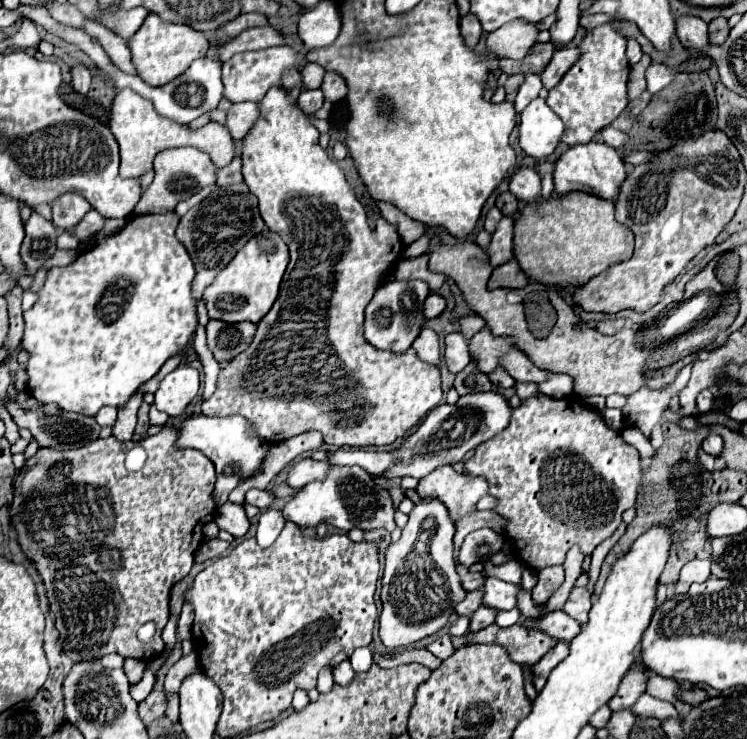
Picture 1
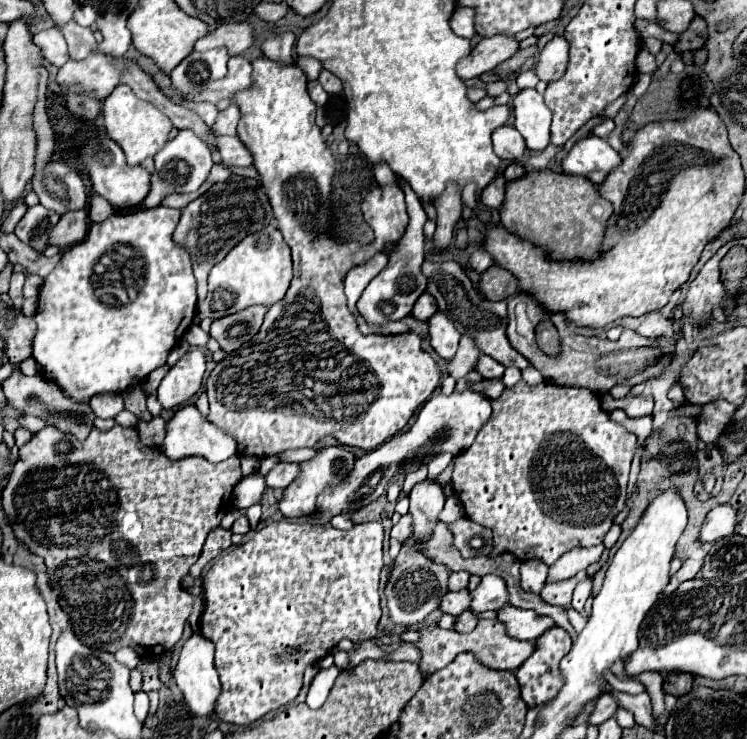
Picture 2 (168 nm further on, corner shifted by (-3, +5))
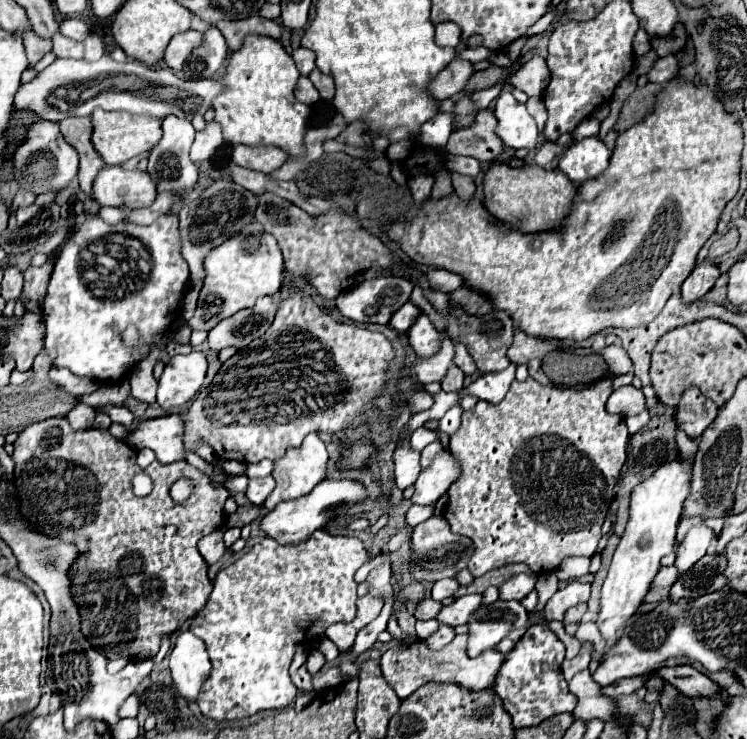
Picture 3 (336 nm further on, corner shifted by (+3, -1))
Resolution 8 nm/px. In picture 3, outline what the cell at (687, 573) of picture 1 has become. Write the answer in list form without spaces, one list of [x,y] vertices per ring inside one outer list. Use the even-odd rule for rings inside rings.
[[[677,566],[661,568],[659,574],[655,576],[653,584],[651,584],[649,594],[645,596],[645,602],[659,604],[661,600],[667,600],[667,598],[669,598],[669,590],[671,590],[673,582],[677,582],[677,578],[679,578],[679,570],[677,570]]]

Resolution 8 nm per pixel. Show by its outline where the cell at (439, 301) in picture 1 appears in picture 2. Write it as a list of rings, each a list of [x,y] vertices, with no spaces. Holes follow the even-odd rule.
[[[425,292],[425,294],[421,294],[419,300],[415,302],[415,306],[413,306],[413,310],[411,310],[411,316],[417,318],[417,320],[429,320],[435,312],[437,312],[435,300],[431,300],[431,296]]]

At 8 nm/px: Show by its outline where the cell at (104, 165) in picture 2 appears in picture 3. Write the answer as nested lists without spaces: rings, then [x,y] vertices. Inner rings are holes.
[[[103,166],[93,182],[93,196],[101,206],[143,208],[153,204],[157,190],[155,182],[143,170]]]

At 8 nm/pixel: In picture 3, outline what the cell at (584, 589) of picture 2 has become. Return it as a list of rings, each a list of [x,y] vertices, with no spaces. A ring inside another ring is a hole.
[[[569,582],[565,588],[561,588],[553,594],[553,598],[547,602],[543,612],[547,612],[549,618],[561,618],[567,608],[587,602],[589,592],[591,592],[591,584]]]

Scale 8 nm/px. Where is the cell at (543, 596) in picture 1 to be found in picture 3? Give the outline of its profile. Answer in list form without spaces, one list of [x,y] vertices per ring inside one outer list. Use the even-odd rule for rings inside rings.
[[[517,574],[499,586],[501,600],[523,600],[535,588],[535,574]]]

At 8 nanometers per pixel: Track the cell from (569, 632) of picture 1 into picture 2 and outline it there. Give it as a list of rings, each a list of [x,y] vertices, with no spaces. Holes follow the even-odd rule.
[[[511,604],[497,610],[497,620],[505,624],[505,632],[517,640],[537,640],[555,622],[549,616],[539,616],[533,610],[521,610]]]

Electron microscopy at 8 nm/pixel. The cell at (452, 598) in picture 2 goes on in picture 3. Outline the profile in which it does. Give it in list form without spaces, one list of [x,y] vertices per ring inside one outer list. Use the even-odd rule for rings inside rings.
[[[425,598],[423,602],[419,602],[417,610],[415,610],[415,618],[417,620],[431,620],[431,618],[437,618],[437,614],[441,612],[443,604],[441,602],[435,602],[433,598]]]

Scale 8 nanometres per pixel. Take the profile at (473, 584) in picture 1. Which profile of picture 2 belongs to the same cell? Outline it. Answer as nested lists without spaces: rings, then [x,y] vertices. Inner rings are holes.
[[[451,572],[449,574],[449,590],[463,590],[467,588],[469,574],[467,572]]]

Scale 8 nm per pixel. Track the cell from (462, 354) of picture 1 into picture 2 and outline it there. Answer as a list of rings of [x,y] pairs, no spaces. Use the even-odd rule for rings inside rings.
[[[435,312],[429,320],[429,338],[431,338],[431,346],[433,350],[445,358],[451,360],[451,354],[457,352],[457,344],[461,334],[455,332],[455,326],[447,320],[447,316],[443,316],[441,312]]]

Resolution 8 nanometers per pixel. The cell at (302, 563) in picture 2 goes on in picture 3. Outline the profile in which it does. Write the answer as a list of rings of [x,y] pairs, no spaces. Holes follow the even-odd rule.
[[[317,530],[299,546],[283,546],[265,536],[253,544],[247,554],[219,570],[213,580],[213,592],[205,608],[191,620],[189,630],[207,644],[213,670],[199,694],[199,708],[205,718],[217,722],[245,720],[263,710],[283,710],[297,698],[297,688],[289,678],[289,666],[301,646],[315,648],[319,636],[331,624],[353,622],[357,616],[355,572],[369,562],[369,552],[355,536],[333,536]]]

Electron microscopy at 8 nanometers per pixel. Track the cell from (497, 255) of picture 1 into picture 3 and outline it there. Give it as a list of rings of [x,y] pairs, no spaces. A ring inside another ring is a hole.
[[[429,268],[427,270],[427,276],[429,276],[429,282],[435,286],[435,288],[441,288],[441,290],[455,290],[463,284],[463,276],[455,274],[455,272],[447,272],[443,268]]]

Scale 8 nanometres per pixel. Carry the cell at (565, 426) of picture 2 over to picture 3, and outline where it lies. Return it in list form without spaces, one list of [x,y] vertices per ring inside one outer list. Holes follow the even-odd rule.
[[[529,376],[525,382],[513,380],[509,392],[505,394],[505,398],[501,402],[491,404],[487,400],[479,400],[473,410],[467,410],[463,414],[461,428],[459,428],[457,434],[451,436],[451,444],[449,444],[449,450],[453,452],[455,460],[459,462],[461,474],[447,490],[449,502],[445,506],[443,516],[451,524],[453,532],[469,536],[473,540],[475,554],[469,560],[469,572],[473,576],[483,576],[485,572],[489,572],[493,568],[501,568],[501,566],[511,564],[511,562],[525,562],[535,574],[541,574],[541,572],[555,570],[565,556],[593,556],[595,554],[595,550],[599,546],[599,540],[601,540],[603,520],[605,520],[605,516],[609,512],[609,506],[613,502],[613,488],[617,484],[619,472],[621,472],[621,468],[625,464],[625,458],[627,458],[627,442],[629,442],[629,432],[627,432],[627,426],[625,426],[625,418],[609,414],[605,410],[605,402],[613,392],[611,390],[611,380],[613,380],[613,376],[605,376],[605,378],[597,380],[595,384],[583,388],[583,390],[573,390],[573,388],[559,388],[559,386],[543,386],[543,384],[539,384],[537,380],[533,380]]]

